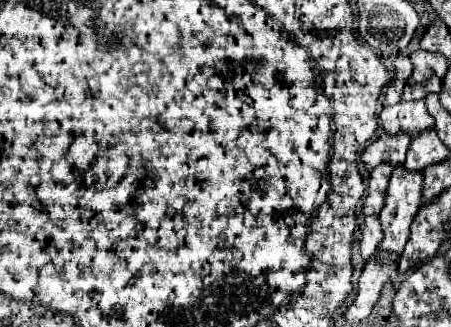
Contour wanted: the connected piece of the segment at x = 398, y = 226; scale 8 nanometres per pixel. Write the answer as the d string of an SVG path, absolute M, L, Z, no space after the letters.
M393 168L387 202L381 210L385 238L381 240L377 250L387 250L401 256L405 242L409 240L409 226L421 206L421 188L421 172L405 172L405 168Z

